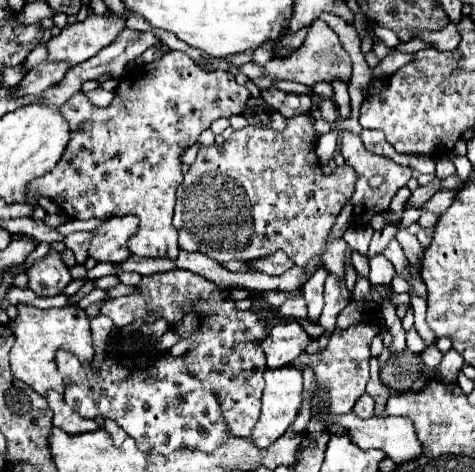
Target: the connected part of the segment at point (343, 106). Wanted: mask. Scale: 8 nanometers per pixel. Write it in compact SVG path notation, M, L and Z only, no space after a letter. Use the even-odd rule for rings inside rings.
M332 81L334 87L334 103L338 105L338 113L342 119L350 115L350 97L348 97L348 85L344 81Z

